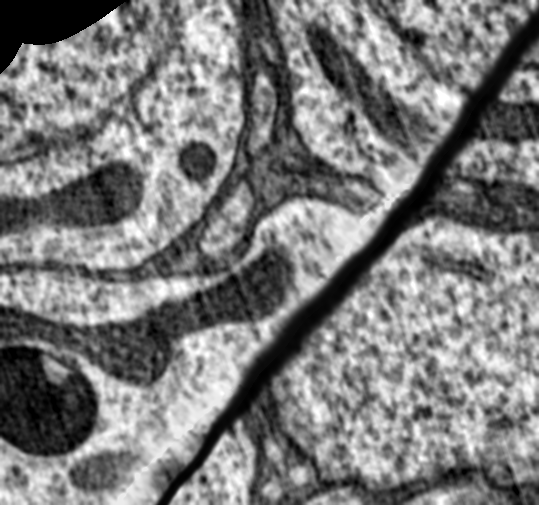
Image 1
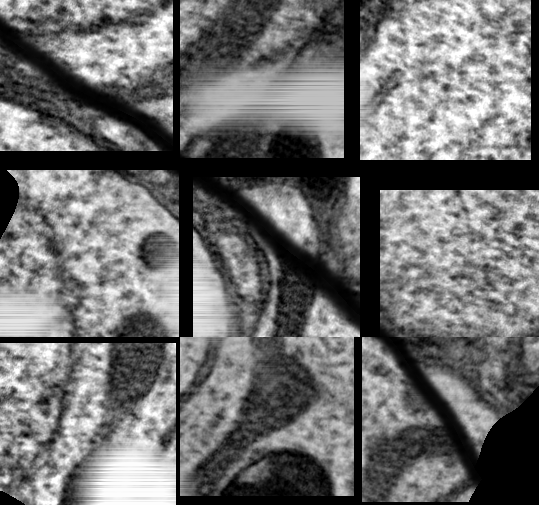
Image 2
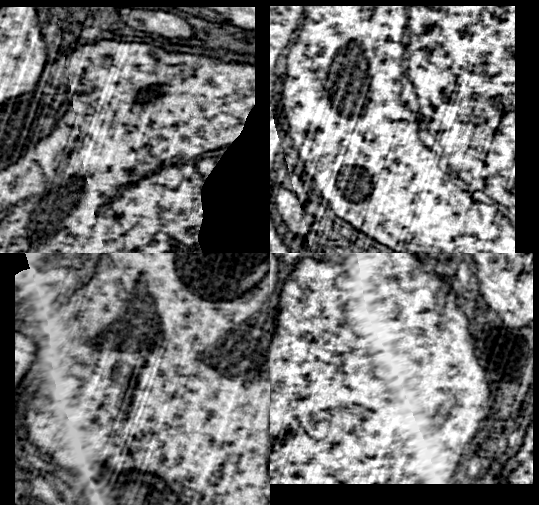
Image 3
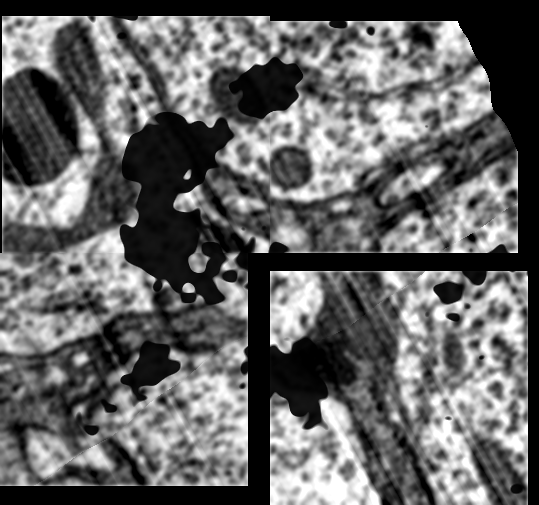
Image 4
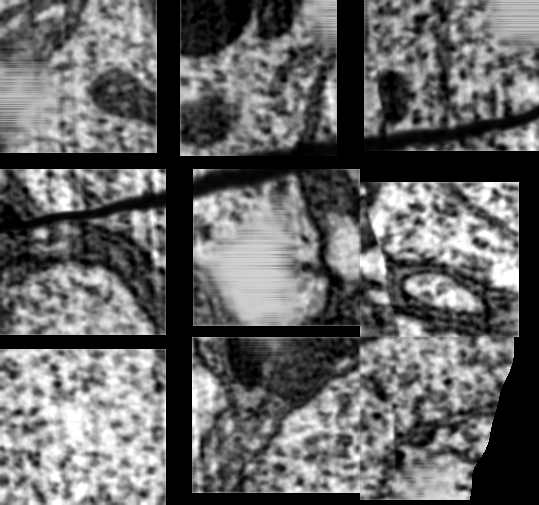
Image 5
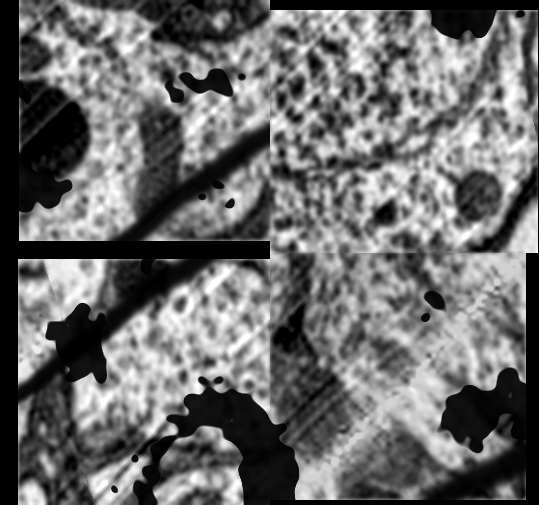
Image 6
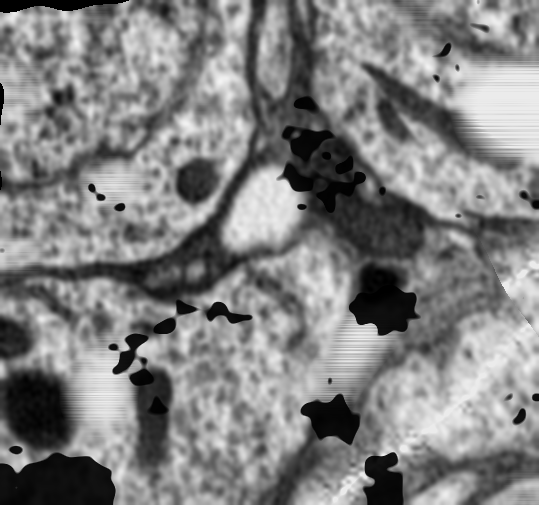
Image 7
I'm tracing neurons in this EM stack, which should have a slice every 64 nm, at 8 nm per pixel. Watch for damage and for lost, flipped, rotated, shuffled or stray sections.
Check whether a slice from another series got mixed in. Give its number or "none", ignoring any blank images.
none

